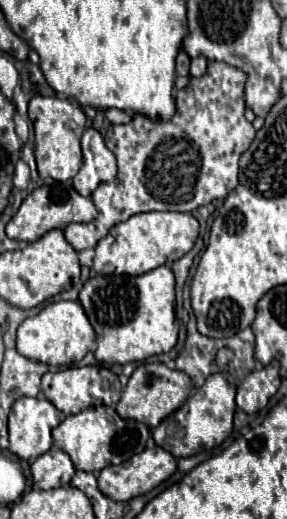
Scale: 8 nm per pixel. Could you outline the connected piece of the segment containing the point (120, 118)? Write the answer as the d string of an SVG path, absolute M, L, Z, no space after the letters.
M106 110L106 118L112 122L112 124L126 124L126 122L130 122L132 120L132 116L128 114L128 112L124 112L124 110Z

